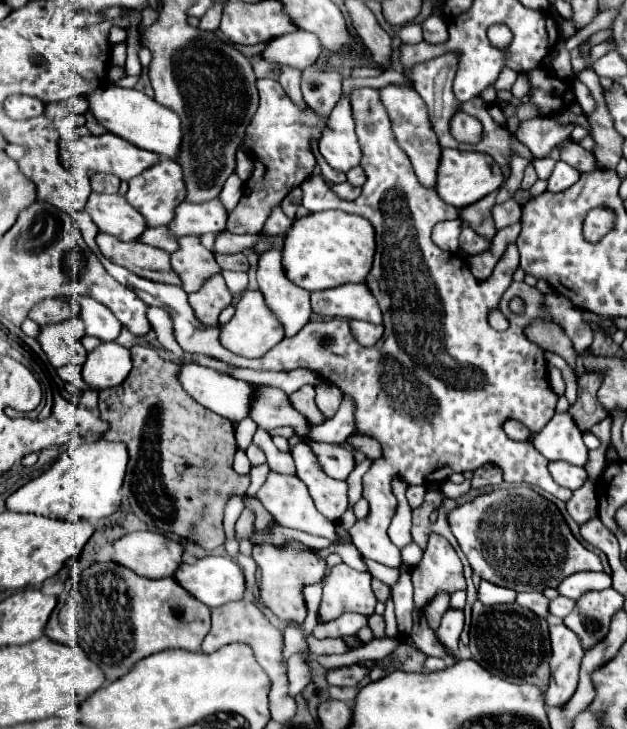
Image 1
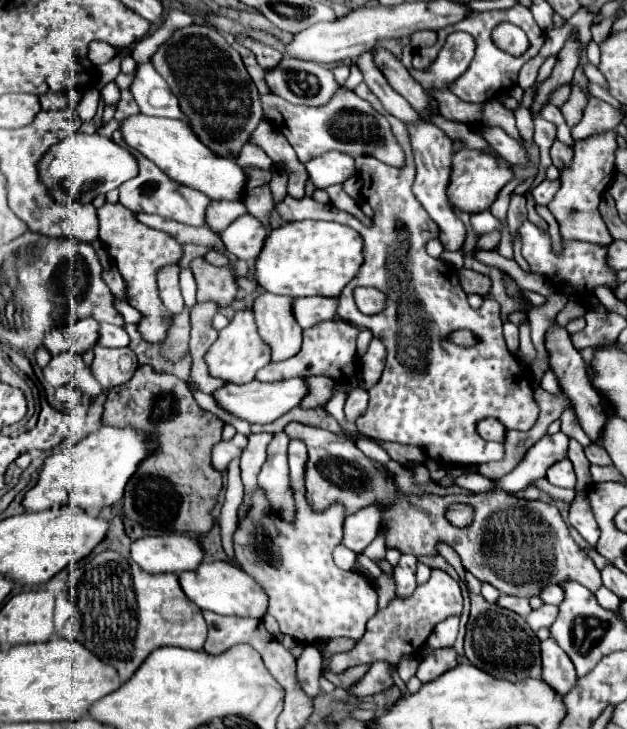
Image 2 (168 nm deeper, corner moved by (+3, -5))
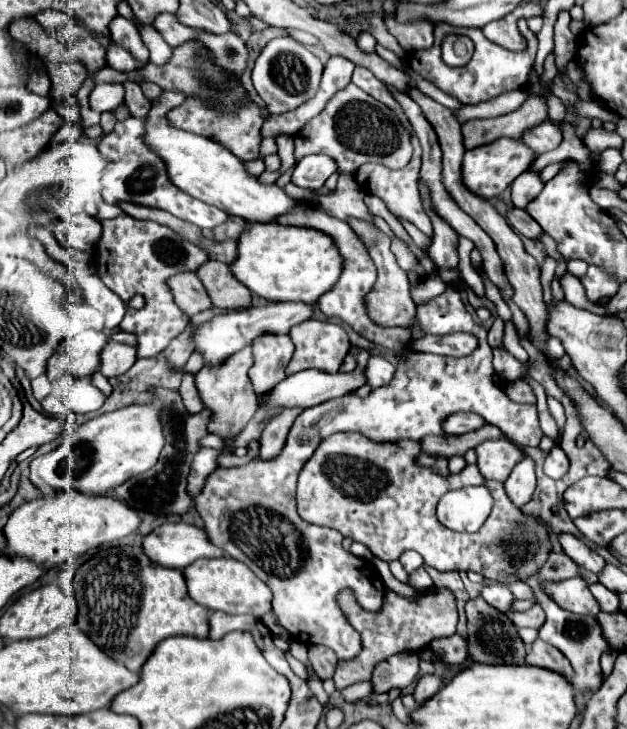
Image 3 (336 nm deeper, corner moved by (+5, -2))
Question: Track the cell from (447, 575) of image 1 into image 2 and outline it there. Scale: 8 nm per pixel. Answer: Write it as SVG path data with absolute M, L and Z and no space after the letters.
M434 568L430 574L430 580L426 584L416 586L414 594L410 598L394 598L384 610L376 612L366 626L366 634L358 640L358 644L342 654L332 654L328 662L328 670L332 672L344 672L350 666L364 664L364 662L378 662L386 660L396 664L402 654L418 654L428 636L432 634L434 626L442 622L444 618L452 614L462 612L462 594L460 594L460 584L446 574L444 570Z

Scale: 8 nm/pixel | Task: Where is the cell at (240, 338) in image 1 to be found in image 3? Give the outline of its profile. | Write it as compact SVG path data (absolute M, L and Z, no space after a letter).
M252 347L232 355L224 365L204 367L196 373L198 395L204 407L212 413L212 425L208 425L208 433L222 437L224 445L232 445L232 439L236 439L242 433L242 429L258 409L256 397L252 393L252 383L248 381L250 367L252 367Z

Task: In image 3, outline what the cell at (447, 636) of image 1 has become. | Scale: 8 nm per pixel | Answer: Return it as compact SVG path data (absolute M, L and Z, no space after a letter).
M424 675L418 683L416 683L416 689L412 693L414 701L416 701L416 707L424 705L424 701L428 701L430 697L434 697L442 687L442 681L438 675Z

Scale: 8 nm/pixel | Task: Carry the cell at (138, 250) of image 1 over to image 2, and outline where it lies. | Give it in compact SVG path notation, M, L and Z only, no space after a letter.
M166 266L158 270L158 288L160 288L160 296L166 308L172 314L182 312L184 300L182 300L180 286L178 286L178 266Z

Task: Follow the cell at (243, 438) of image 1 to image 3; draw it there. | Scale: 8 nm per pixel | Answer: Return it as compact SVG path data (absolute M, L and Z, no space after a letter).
M200 449L194 455L194 461L192 461L190 473L188 473L188 487L186 487L186 493L190 497L196 497L200 493L208 473L212 473L218 467L216 459L218 459L218 451L214 451L214 449Z

